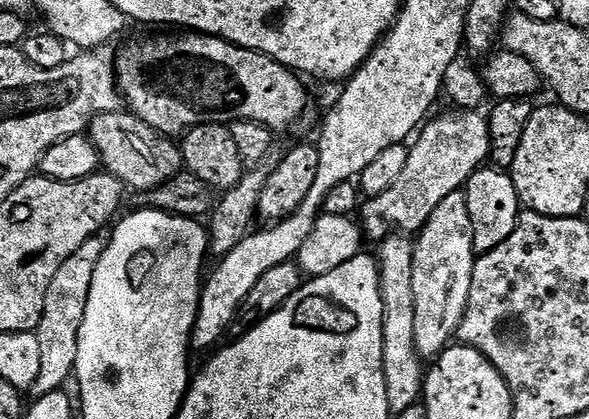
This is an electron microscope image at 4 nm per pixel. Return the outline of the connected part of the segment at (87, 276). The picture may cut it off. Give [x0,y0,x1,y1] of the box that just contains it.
[30,235,104,397]

